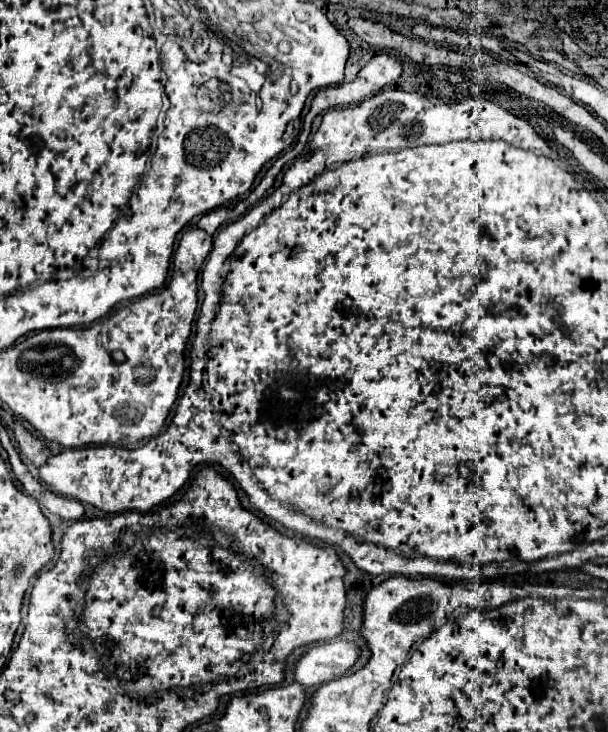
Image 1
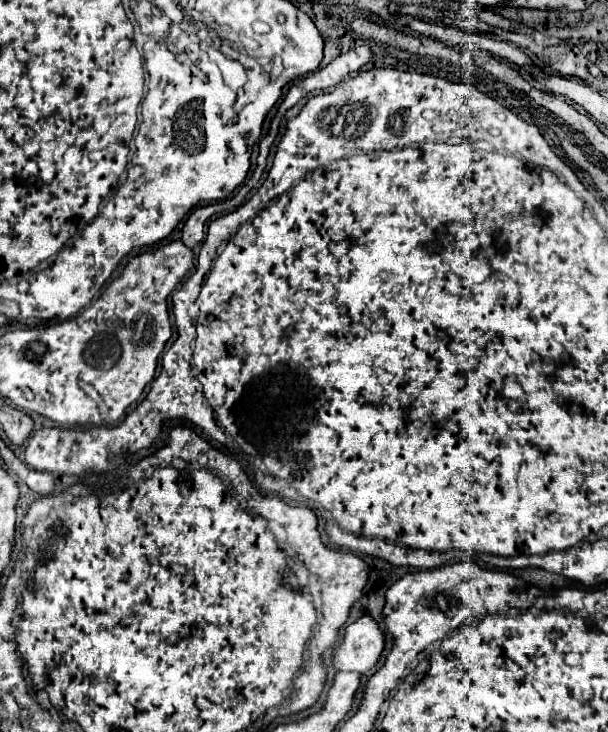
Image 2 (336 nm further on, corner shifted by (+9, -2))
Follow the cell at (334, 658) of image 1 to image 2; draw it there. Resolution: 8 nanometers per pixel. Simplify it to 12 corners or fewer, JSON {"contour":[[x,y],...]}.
{"contour":[[371,616],[345,628],[333,652],[337,672],[369,672],[383,652]]}

